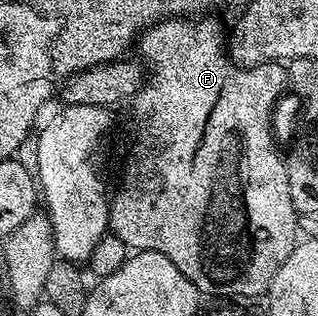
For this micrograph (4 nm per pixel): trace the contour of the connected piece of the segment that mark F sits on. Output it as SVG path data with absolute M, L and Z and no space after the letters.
M174 17L172 19L162 19L160 23L154 23L152 27L149 27L146 31L141 32L136 44L136 50L141 50L141 56L139 56L140 62L147 68L147 78L141 85L141 90L133 96L129 107L129 120L126 121L125 127L129 130L129 156L125 159L125 172L121 175L121 184L117 187L117 192L112 192L109 200L109 231L115 237L119 237L119 241L123 241L126 248L132 249L134 252L139 251L154 251L155 253L163 253L163 257L167 257L167 261L171 261L171 265L175 265L175 269L179 269L179 273L183 273L183 277L187 277L187 281L191 281L197 286L198 292L202 296L205 295L226 295L229 299L253 299L256 295L264 296L269 290L271 281L275 277L275 273L279 273L279 269L283 265L283 261L287 261L287 257L291 257L293 248L297 246L299 242L299 230L298 230L298 213L293 208L293 202L291 201L291 189L289 188L289 172L290 168L285 167L285 163L281 160L279 150L279 144L274 139L272 131L272 111L273 107L281 96L287 91L287 71L281 63L260 63L254 67L238 67L236 63L232 62L227 54L227 39L223 34L221 36L221 23L217 20L217 17Z

